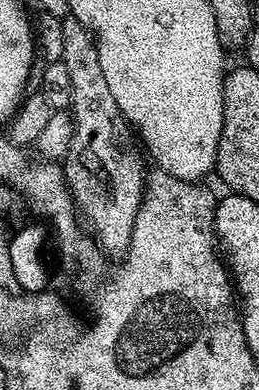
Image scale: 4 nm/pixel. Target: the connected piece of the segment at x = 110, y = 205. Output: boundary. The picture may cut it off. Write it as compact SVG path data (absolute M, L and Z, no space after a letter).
M73 16L62 19L62 31L64 52L61 62L68 68L72 92L69 111L75 124L74 139L64 159L65 184L81 217L90 221L93 237L107 251L122 250L125 246L127 249L134 237L134 221L142 195L146 193L148 169L142 163L144 154L135 131L120 112L120 104L116 104L104 81L100 52L93 34Z

